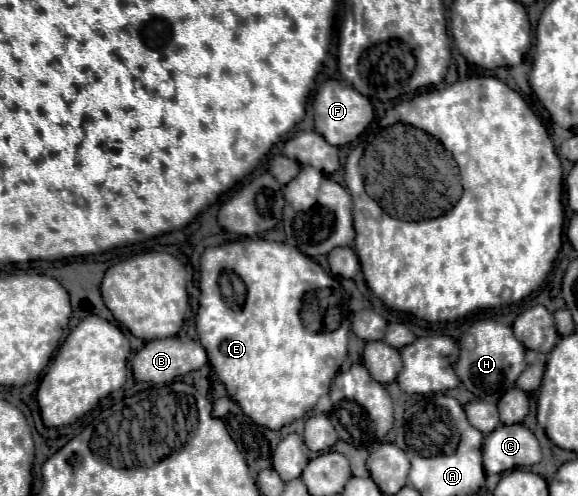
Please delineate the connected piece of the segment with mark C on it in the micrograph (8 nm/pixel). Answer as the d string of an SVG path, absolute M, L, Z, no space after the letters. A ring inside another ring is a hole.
M500 425L486 435L482 453L486 473L530 467L542 459L538 439L524 425Z

